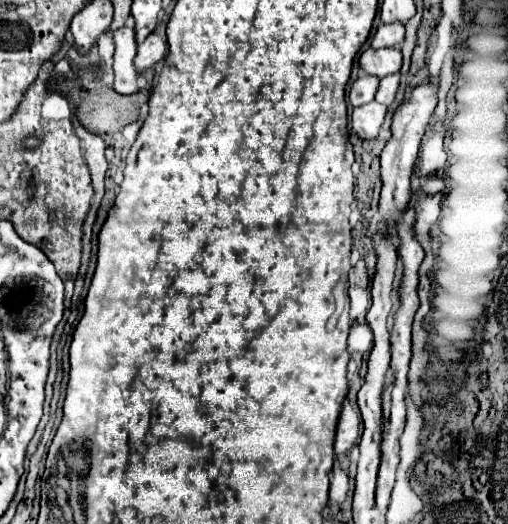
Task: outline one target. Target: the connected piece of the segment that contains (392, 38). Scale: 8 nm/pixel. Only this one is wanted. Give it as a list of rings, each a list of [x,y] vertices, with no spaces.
[[[382,23],[376,29],[376,35],[372,39],[372,47],[394,47],[404,41],[404,25],[402,23]]]

